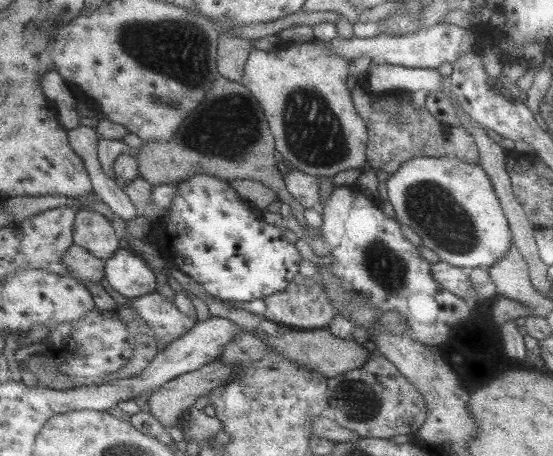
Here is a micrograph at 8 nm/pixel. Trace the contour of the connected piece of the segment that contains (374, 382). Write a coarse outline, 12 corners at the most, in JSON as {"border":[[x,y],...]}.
{"border":[[380,353],[330,377],[328,415],[359,438],[414,433],[423,396]]}

